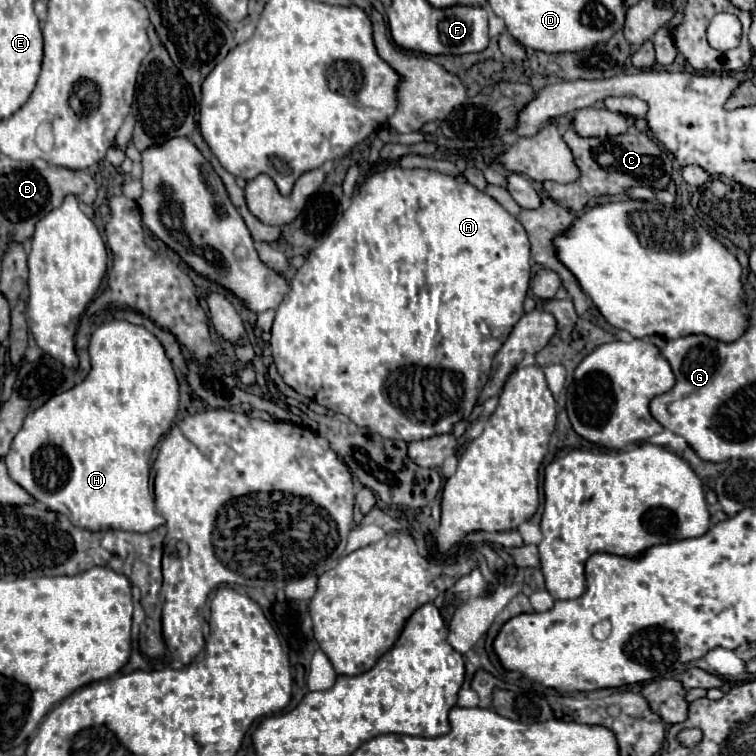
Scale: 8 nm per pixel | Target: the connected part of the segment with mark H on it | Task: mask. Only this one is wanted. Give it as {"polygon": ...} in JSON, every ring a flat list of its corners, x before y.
{"polygon":[[123,319,99,325,91,335,88,354,91,370,85,381,73,389,53,395,45,405,25,417,25,423,15,435,11,451,5,457,9,477,33,499,45,503,57,513,63,513,77,527,89,531,153,531,163,525,165,519,157,513,149,491,149,459,153,447,161,435,171,429,177,415,179,383,175,371,163,345,153,333,149,333,143,325,133,325]]}

